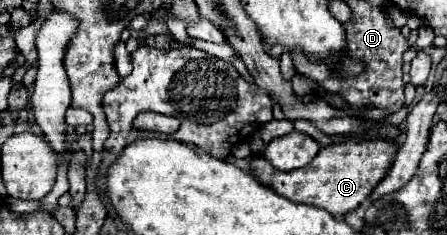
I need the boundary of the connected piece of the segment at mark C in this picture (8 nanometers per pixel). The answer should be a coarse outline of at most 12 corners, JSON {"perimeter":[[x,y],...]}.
{"perimeter":[[397,144],[323,146],[299,170],[251,156],[253,178],[335,218],[357,210],[387,174]]}

